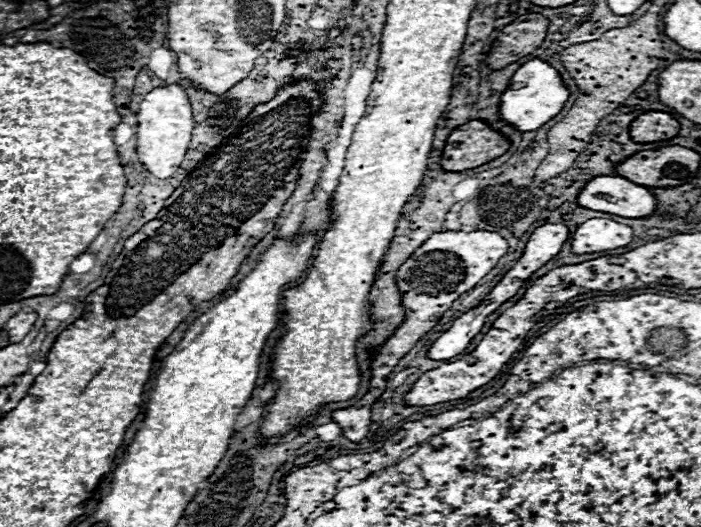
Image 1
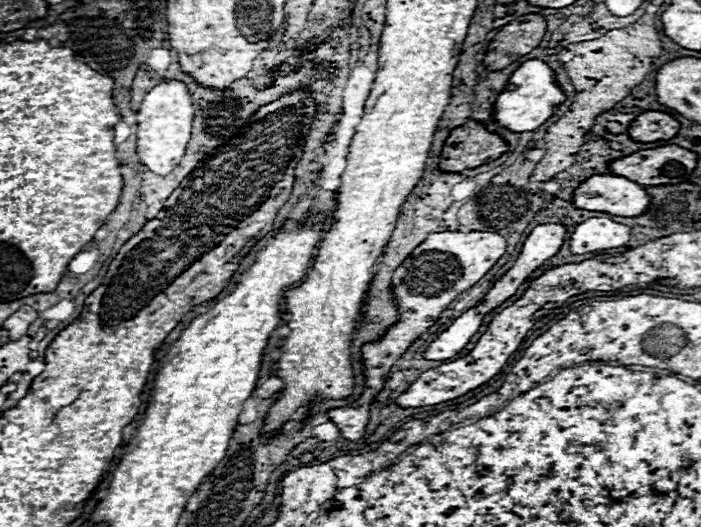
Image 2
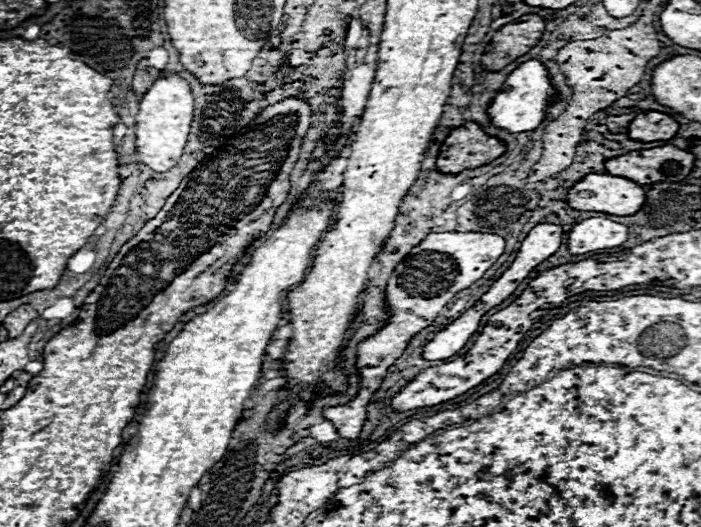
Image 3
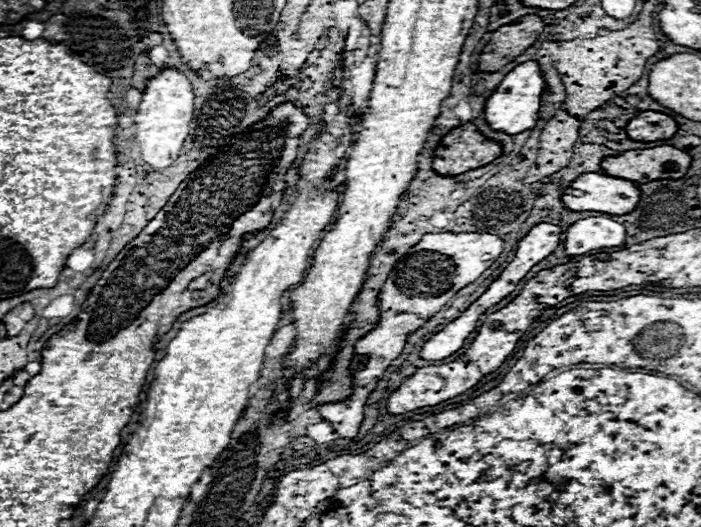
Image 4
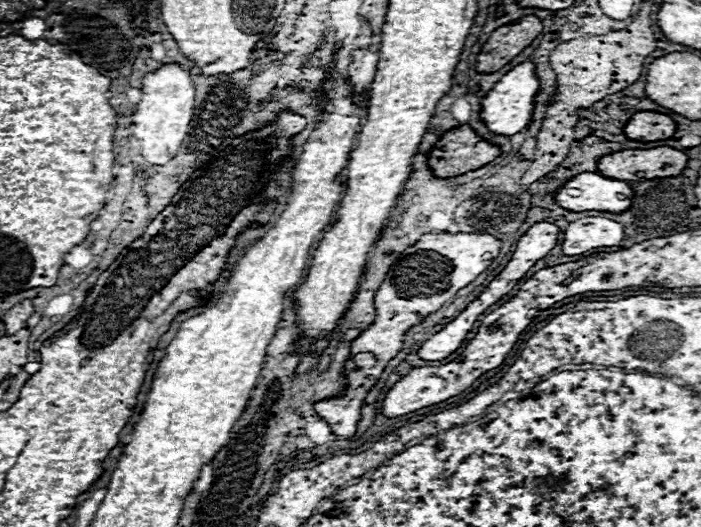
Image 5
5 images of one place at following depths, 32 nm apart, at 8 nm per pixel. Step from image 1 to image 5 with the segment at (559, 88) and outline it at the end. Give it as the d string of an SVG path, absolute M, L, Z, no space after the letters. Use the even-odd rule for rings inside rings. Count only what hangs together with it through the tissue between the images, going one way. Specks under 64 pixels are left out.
M522 62L514 66L510 72L506 72L494 88L482 98L482 108L480 108L480 118L486 124L486 128L492 134L500 136L512 136L520 132L522 128L528 126L532 118L532 98L538 90L538 80L534 76L534 64L532 62Z

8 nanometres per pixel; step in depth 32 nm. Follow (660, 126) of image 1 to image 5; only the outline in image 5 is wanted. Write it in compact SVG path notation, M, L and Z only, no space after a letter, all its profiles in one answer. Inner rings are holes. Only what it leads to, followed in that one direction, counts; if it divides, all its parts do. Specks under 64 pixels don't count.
M638 112L624 126L624 134L630 140L638 142L668 140L672 138L674 132L676 132L676 122L660 112Z

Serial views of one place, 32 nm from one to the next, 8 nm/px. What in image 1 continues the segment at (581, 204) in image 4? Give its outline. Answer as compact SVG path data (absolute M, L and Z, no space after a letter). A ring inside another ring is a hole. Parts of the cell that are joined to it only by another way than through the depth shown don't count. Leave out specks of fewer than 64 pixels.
M596 176L584 184L578 204L588 210L608 212L622 218L650 216L656 208L648 188L638 186L622 176Z

